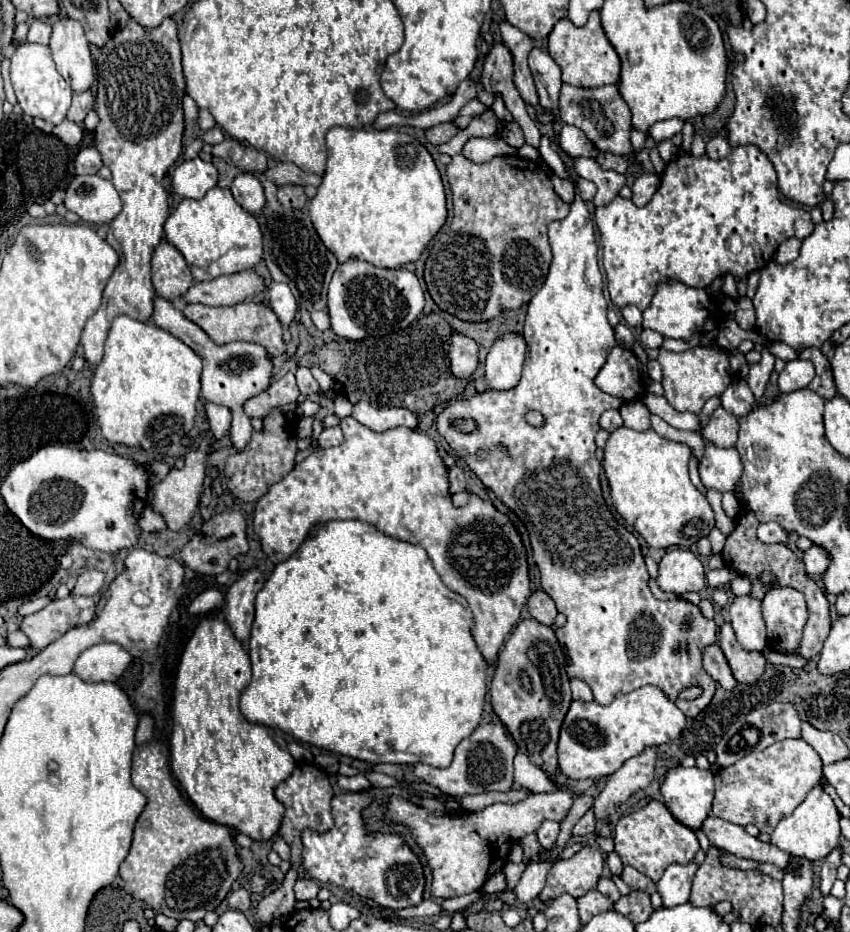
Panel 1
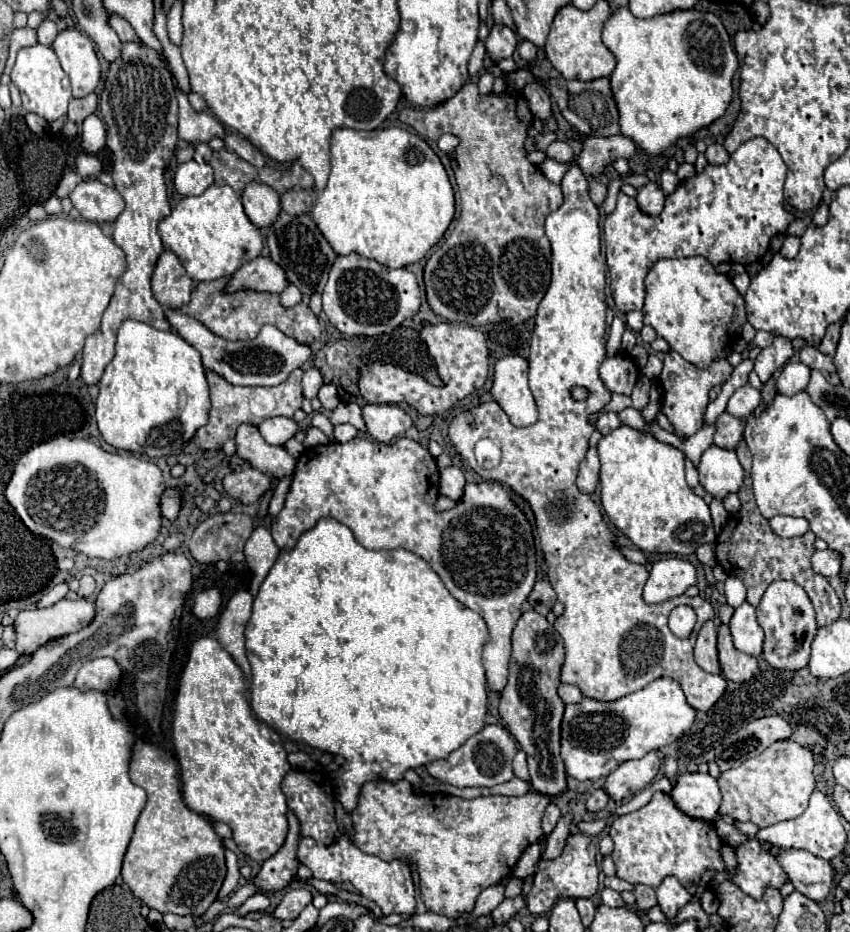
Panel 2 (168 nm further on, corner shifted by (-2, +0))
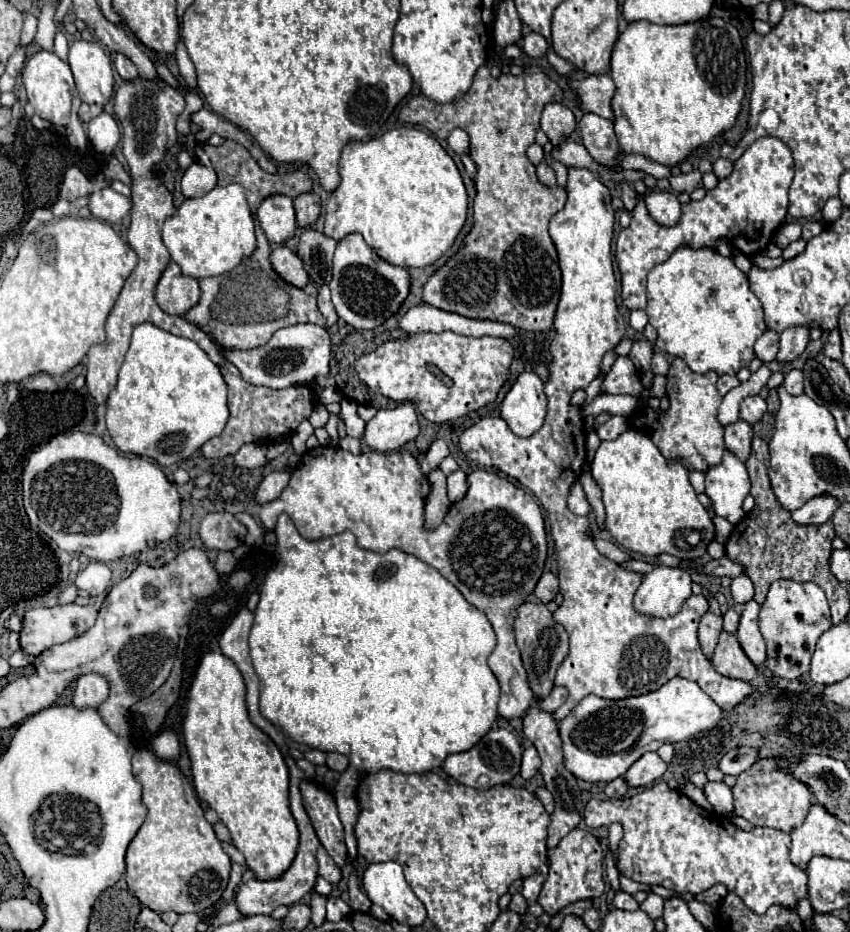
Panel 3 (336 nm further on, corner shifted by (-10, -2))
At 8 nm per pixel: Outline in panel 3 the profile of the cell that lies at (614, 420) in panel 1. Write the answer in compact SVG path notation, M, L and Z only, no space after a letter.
M611 417L607 423L603 423L597 429L597 435L599 435L599 439L617 439L625 429L627 429L625 417Z

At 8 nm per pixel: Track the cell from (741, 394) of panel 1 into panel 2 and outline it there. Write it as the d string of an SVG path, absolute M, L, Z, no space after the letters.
M747 383L731 395L731 399L727 403L727 411L739 419L745 419L755 411L755 407L759 403L761 403L761 393Z

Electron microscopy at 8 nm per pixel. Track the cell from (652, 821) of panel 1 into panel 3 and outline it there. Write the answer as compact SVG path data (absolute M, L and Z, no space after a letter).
M665 781L627 799L591 799L585 805L583 821L587 827L601 827L613 821L623 825L619 873L633 881L663 885L679 895L703 893L723 883L757 915L765 915L775 903L795 909L799 899L809 897L807 873L789 861L791 837L787 833L767 827L741 831L729 819L695 805L681 789L671 789Z

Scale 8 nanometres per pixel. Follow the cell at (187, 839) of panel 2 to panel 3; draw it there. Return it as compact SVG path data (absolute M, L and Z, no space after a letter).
M139 749L133 755L133 775L143 787L141 801L147 807L147 817L127 847L125 865L127 865L127 885L129 891L149 909L157 913L175 911L175 913L201 913L207 907L215 905L229 881L231 859L223 851L221 841L215 837L211 823L205 821L203 809L197 801L195 789L185 779L185 775L169 761L161 761L155 757L151 749Z

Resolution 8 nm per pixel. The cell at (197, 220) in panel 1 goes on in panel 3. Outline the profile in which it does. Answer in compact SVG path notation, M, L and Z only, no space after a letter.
M233 183L227 187L213 187L205 197L185 199L177 213L163 225L163 243L171 259L181 267L183 275L195 279L213 277L231 271L255 249L255 223L247 207L245 191Z

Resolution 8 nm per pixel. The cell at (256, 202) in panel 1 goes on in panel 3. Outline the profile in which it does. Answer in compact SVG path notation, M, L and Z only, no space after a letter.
M285 195L267 197L257 209L257 221L265 231L267 239L277 245L285 243L297 231L293 201Z

